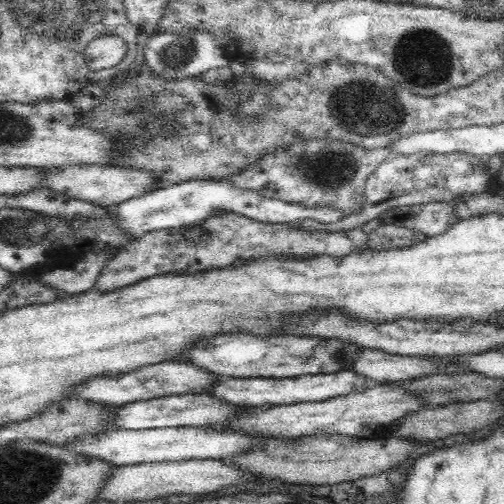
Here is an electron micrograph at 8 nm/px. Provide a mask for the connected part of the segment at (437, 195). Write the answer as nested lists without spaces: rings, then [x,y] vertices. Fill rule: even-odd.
[[[418,152],[410,158],[388,157],[374,169],[365,182],[366,206],[360,214],[340,220],[338,223],[319,223],[314,219],[305,219],[288,223],[288,225],[324,231],[344,229],[348,232],[354,228],[362,227],[364,222],[397,206],[437,203],[438,201],[446,203],[460,193],[479,194],[480,191],[484,192],[488,179],[489,176],[485,174],[485,170],[479,168],[479,158],[470,154],[424,154]]]

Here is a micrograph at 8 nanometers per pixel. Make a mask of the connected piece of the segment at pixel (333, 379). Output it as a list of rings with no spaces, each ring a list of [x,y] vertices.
[[[353,370],[336,371],[330,374],[304,375],[295,379],[244,379],[224,377],[220,384],[216,384],[209,392],[217,400],[224,400],[234,405],[248,405],[249,407],[270,405],[298,405],[305,403],[320,403],[339,397],[362,392],[375,384],[371,379]]]

